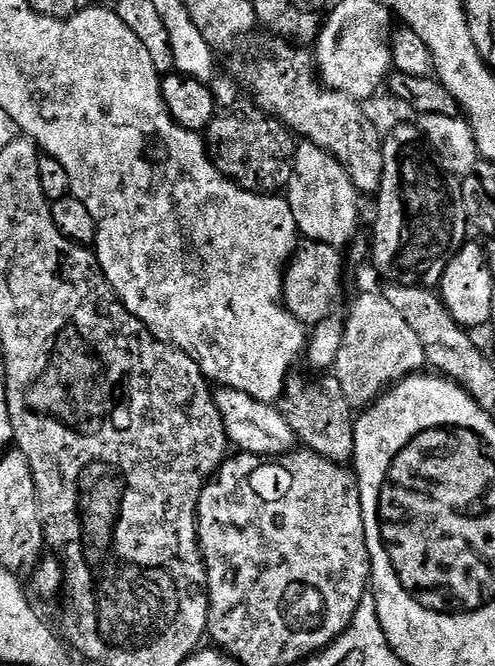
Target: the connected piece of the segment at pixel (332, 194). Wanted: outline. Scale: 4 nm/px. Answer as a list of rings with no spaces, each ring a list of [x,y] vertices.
[[[307,142],[296,145],[296,156],[292,159],[292,172],[286,185],[286,199],[294,214],[299,235],[309,236],[312,240],[321,240],[324,246],[343,246],[356,228],[356,219],[360,216],[360,204],[356,187],[350,182],[346,170],[326,150]]]

